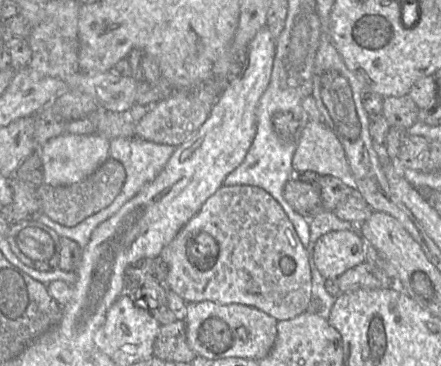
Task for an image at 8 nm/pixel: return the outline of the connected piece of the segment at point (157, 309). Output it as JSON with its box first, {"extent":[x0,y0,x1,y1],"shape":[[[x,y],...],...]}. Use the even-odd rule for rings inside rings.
{"extent":[124,256,177,325],"shape":[[[159,256],[133,263],[124,272],[124,293],[130,295],[137,306],[147,309],[161,325],[177,320],[168,307],[169,290],[164,285],[167,274],[168,266]]]}

